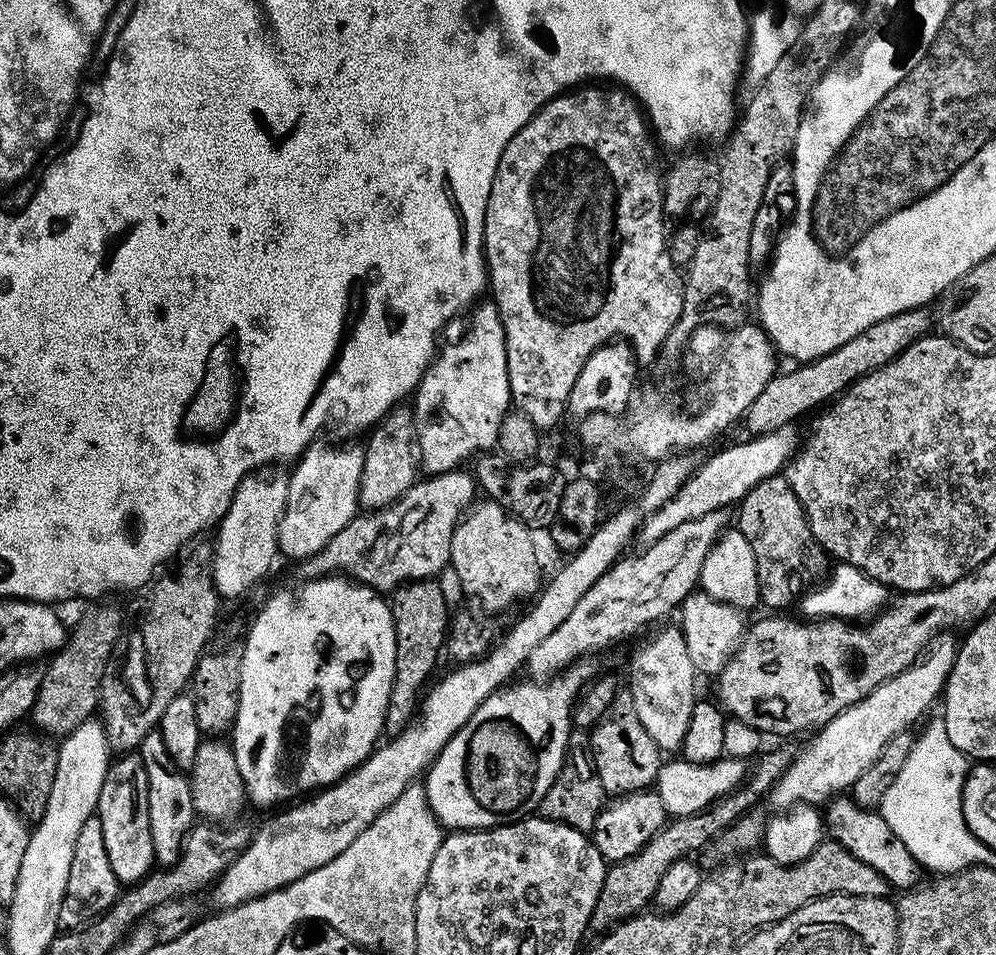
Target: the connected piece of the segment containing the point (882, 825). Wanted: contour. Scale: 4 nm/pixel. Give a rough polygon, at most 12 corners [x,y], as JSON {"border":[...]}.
{"border":[[828,801],[827,835],[893,889],[921,883],[920,863],[879,811]]}

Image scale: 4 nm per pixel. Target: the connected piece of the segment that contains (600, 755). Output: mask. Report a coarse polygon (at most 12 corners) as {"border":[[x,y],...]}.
{"border":[[628,691],[590,732],[605,793],[655,785],[662,753]]}

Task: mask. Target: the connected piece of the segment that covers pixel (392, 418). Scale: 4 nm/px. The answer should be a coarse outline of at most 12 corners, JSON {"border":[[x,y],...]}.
{"border":[[411,407],[363,445],[359,507],[390,506],[418,479]]}

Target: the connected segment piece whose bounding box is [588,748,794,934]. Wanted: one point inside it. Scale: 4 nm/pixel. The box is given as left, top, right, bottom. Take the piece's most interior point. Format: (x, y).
(629, 887)

